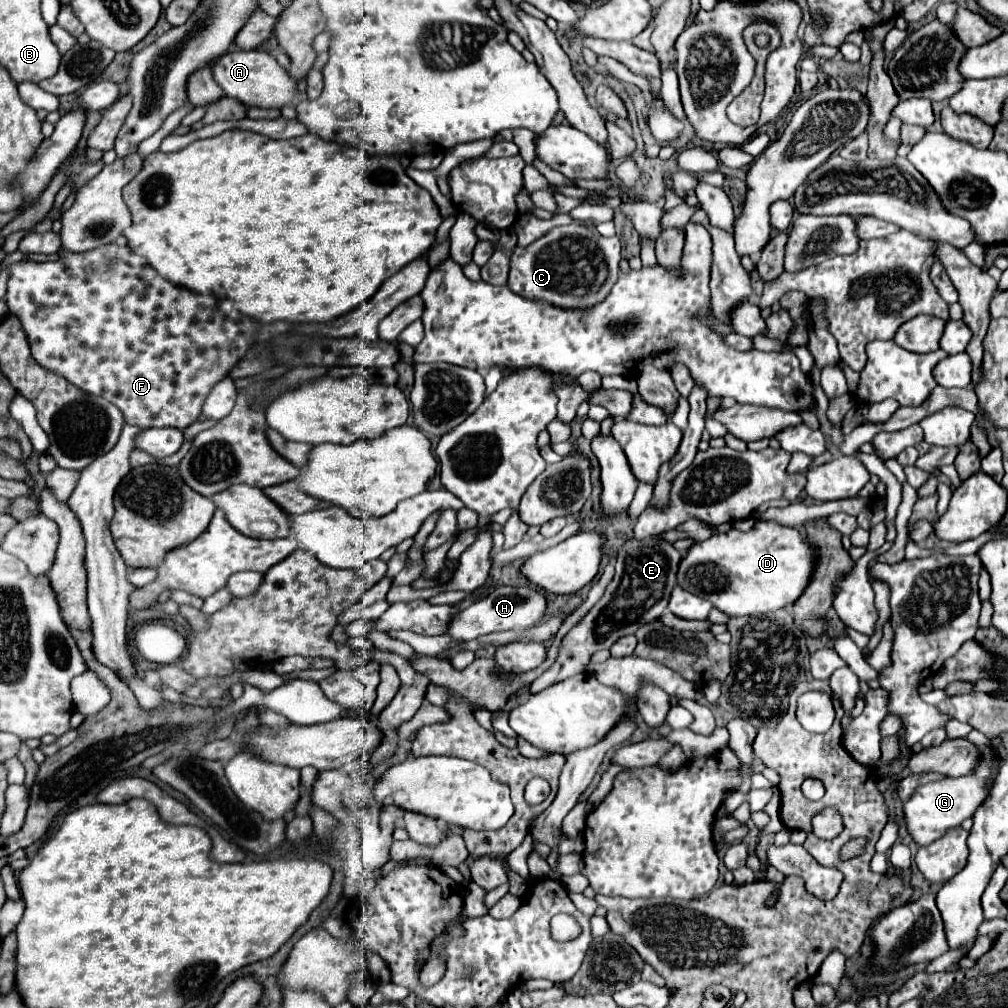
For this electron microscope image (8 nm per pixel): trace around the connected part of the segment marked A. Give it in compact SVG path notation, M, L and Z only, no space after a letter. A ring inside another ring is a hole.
M233 50L219 56L211 66L213 78L223 88L223 92L231 98L237 98L245 106L257 108L283 108L293 102L295 96L295 80L287 74L285 68L265 50Z

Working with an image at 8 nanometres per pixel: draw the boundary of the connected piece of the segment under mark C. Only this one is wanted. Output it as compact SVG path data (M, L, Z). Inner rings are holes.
M557 226L529 246L515 246L509 256L507 286L525 296L539 298L563 308L585 308L605 300L617 282L621 242L617 236L603 238L583 226Z

